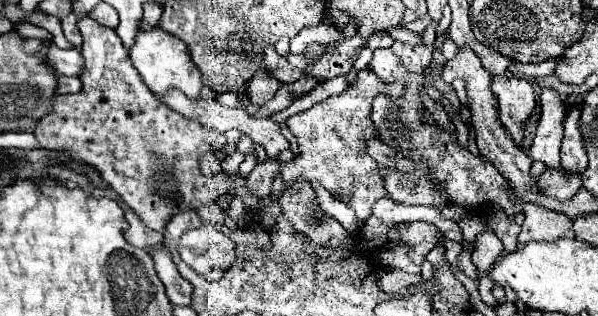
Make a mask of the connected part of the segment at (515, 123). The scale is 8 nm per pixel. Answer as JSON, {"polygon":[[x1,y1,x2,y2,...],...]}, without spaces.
{"polygon":[[494,76,492,92,498,98,500,120,504,128,510,132,516,144,524,138,524,120,530,118,536,106,534,86,528,80,512,78,512,76]]}

